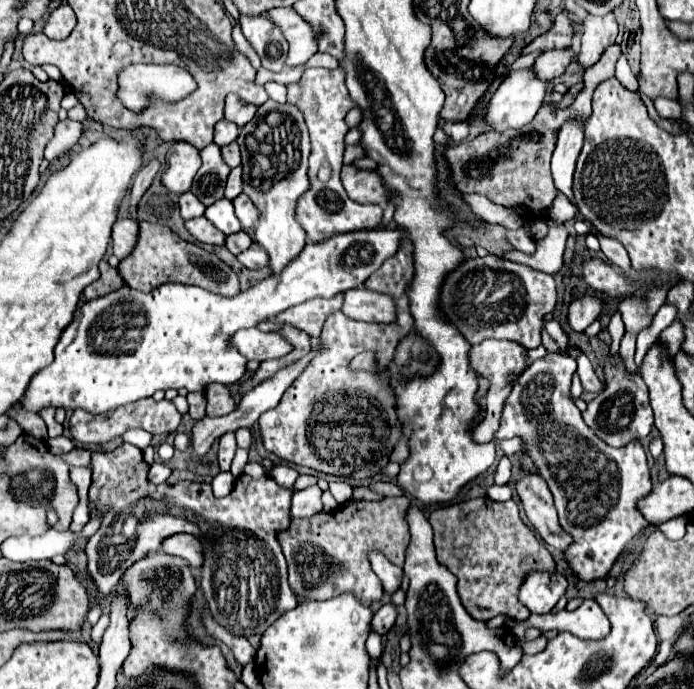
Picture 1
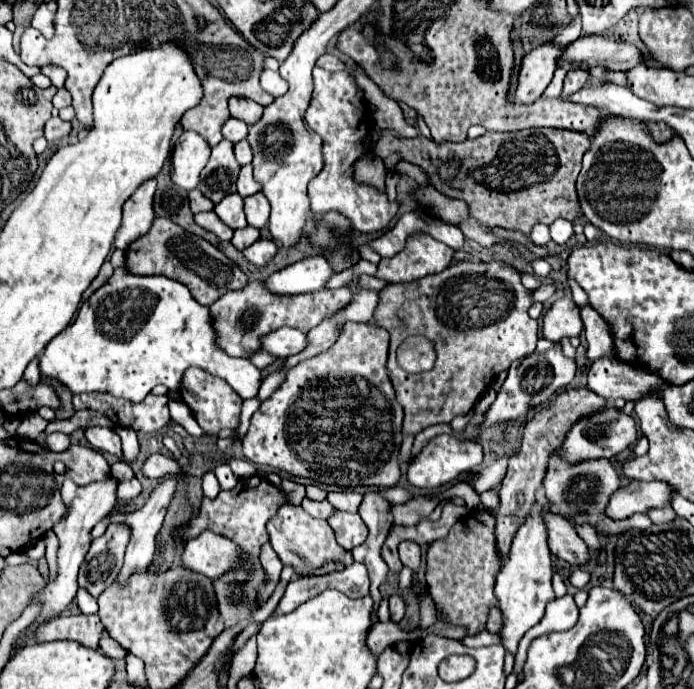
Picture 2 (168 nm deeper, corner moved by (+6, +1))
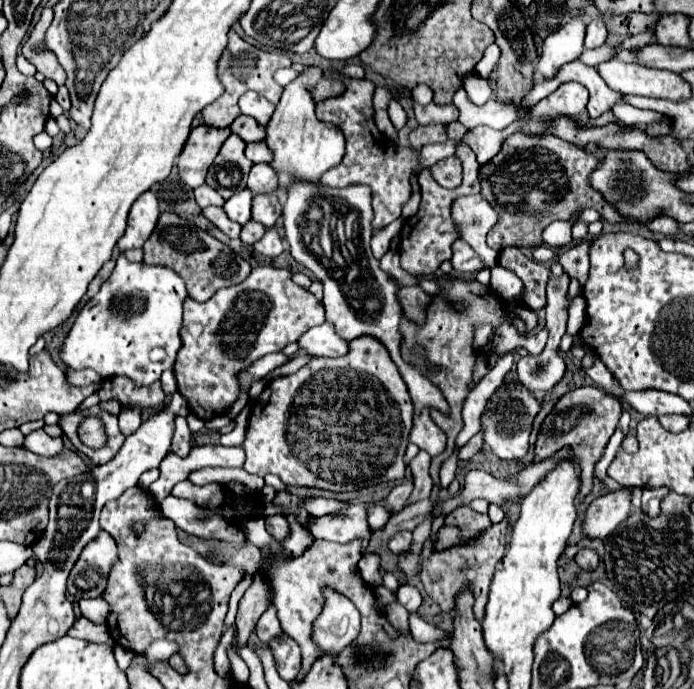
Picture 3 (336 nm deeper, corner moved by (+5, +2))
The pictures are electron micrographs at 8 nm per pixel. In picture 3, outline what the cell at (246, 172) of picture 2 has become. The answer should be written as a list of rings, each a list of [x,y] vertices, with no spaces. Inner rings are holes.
[[[269,163],[253,165],[253,169],[249,173],[249,181],[247,181],[247,187],[253,193],[273,193],[277,189],[277,185],[279,185],[279,177]]]

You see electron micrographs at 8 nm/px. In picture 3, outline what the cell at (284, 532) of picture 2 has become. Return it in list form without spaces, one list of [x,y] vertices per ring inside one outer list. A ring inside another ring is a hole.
[[[273,515],[265,519],[265,529],[269,531],[269,535],[273,535],[277,541],[283,541],[285,537],[289,537],[289,525],[287,519],[283,515]]]

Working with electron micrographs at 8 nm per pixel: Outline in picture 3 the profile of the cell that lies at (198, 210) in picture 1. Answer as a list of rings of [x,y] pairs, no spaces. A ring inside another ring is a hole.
[[[209,185],[197,187],[197,189],[195,189],[195,199],[197,199],[197,205],[199,205],[201,209],[205,209],[205,207],[209,207],[209,205],[223,205],[223,203],[225,203],[225,199],[223,199],[215,189],[211,189]]]

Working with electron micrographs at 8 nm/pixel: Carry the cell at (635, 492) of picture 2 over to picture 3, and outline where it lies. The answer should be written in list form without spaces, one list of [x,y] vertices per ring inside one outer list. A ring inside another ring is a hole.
[[[631,489],[613,491],[597,497],[585,511],[583,533],[589,539],[605,539],[631,513]]]

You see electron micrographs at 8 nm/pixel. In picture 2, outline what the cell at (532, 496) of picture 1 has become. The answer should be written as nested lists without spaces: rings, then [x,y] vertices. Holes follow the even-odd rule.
[[[542,510],[542,518],[548,530],[548,546],[554,556],[566,560],[568,564],[582,564],[590,558],[588,546],[576,534],[572,524],[556,516],[552,510]]]

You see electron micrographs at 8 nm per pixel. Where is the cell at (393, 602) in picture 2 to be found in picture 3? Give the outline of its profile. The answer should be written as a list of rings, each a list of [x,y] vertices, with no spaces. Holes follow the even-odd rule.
[[[401,585],[397,591],[397,601],[407,609],[407,611],[417,611],[421,605],[421,593],[413,585]]]

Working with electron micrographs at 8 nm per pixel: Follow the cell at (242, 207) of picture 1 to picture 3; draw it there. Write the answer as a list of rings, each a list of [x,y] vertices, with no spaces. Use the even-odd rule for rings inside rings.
[[[275,193],[253,197],[253,221],[263,223],[265,227],[273,227],[279,215],[281,215],[281,201]]]

